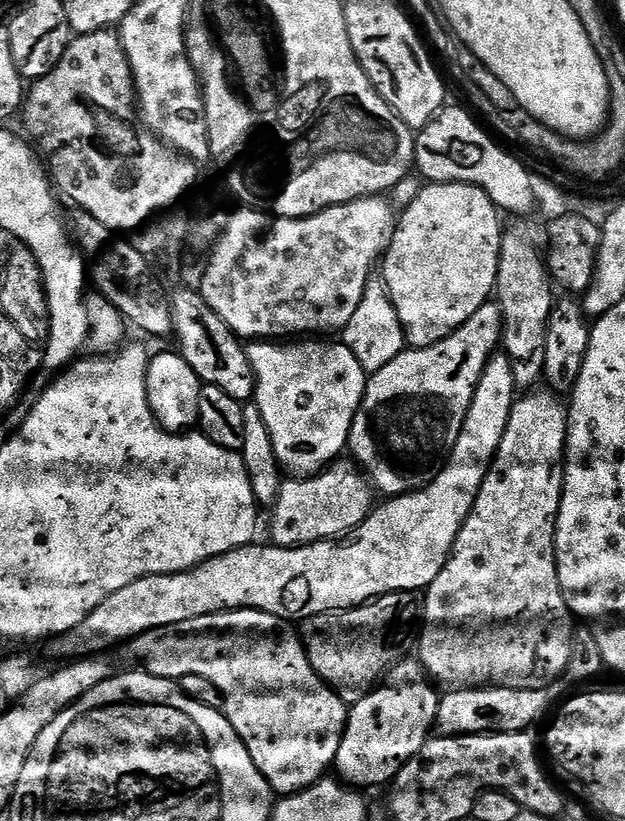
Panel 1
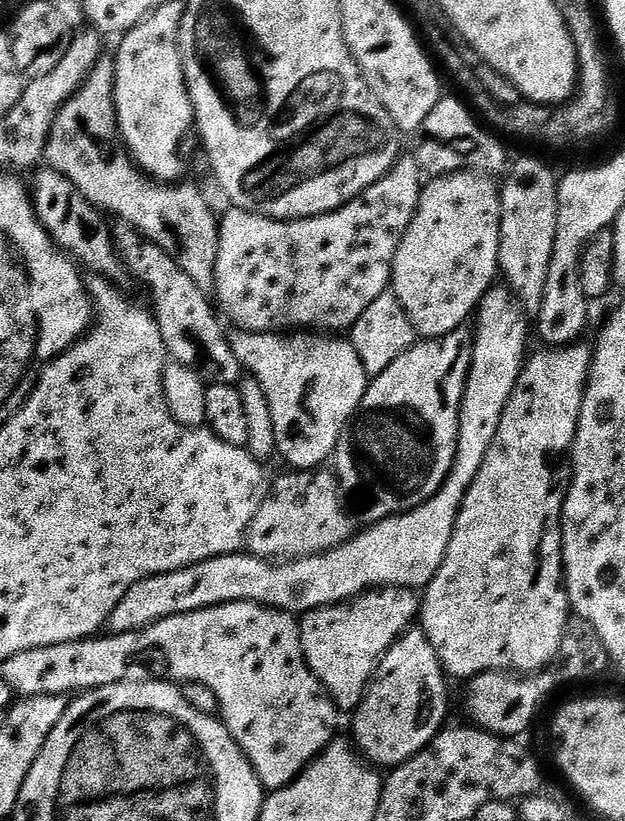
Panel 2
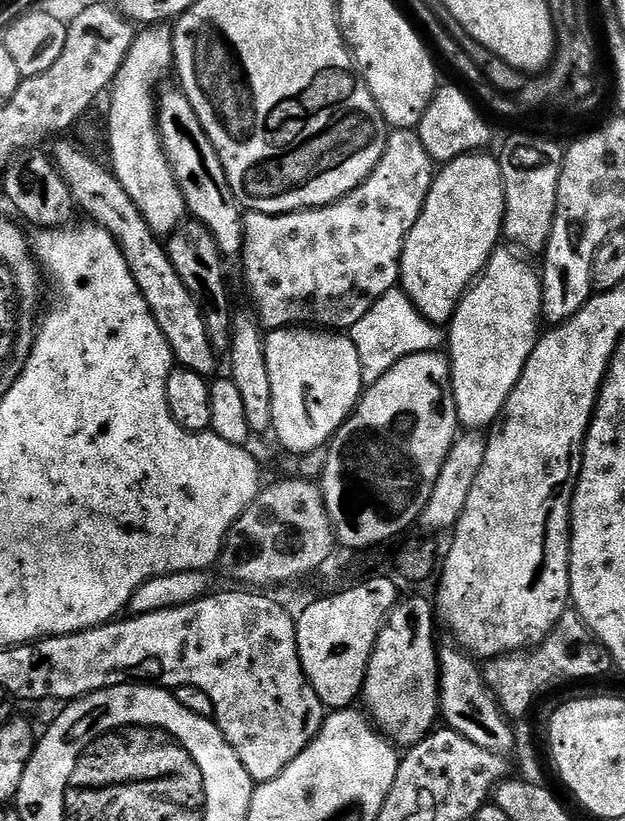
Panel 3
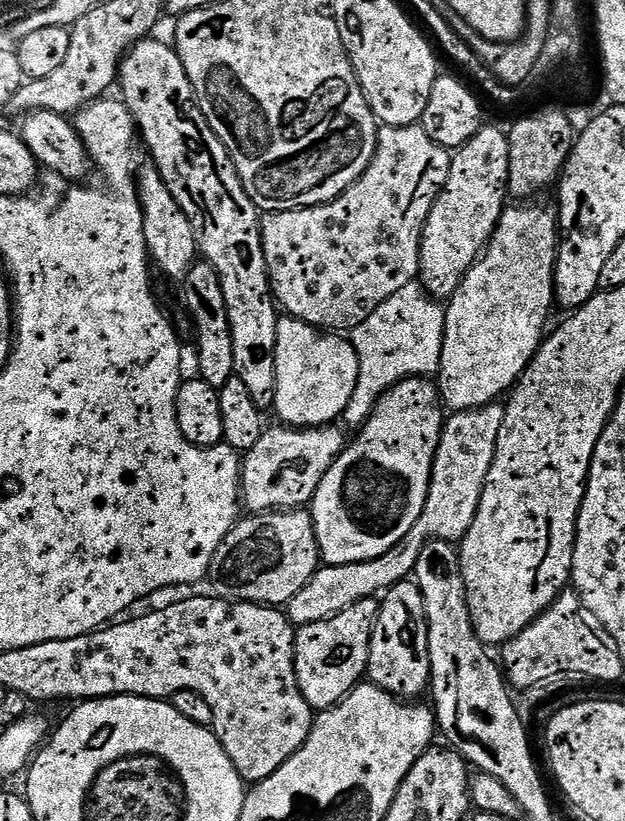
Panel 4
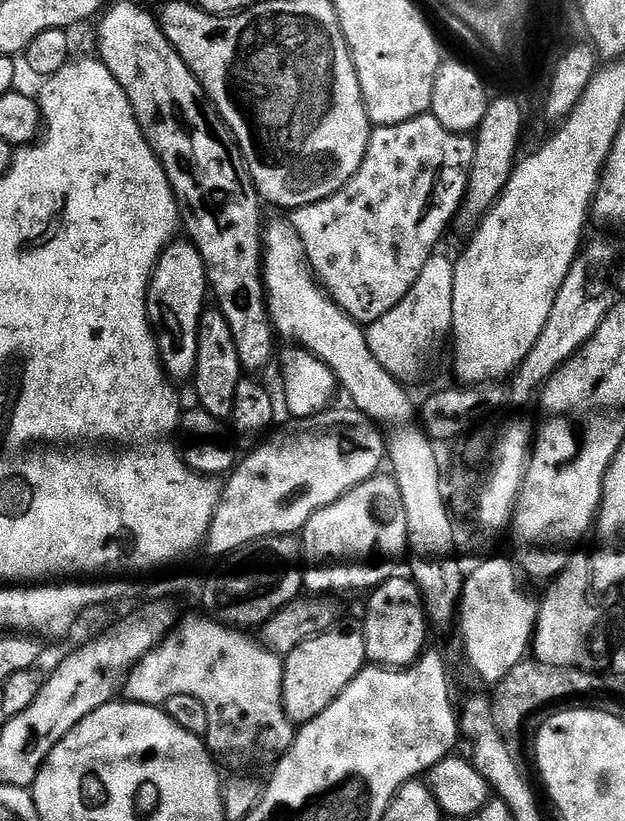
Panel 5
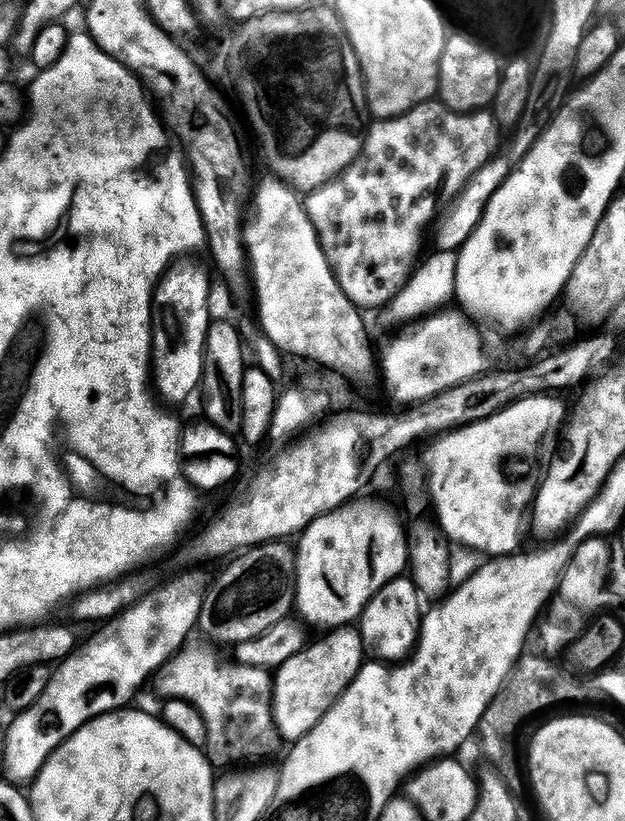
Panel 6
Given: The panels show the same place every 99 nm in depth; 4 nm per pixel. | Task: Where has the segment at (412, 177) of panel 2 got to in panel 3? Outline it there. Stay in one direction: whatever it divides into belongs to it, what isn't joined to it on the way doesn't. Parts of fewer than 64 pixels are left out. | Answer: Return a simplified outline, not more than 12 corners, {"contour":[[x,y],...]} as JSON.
{"contour":[[388,133],[325,208],[244,218],[265,329],[350,330],[400,282],[438,168]]}

